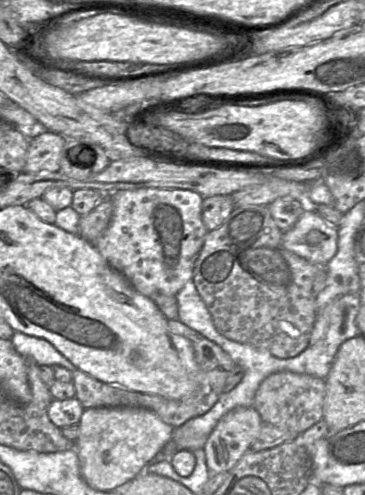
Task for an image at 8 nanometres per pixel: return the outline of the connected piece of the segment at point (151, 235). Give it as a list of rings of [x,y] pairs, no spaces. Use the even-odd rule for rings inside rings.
[[[161,188],[121,190],[110,195],[113,216],[95,248],[115,271],[121,273],[144,296],[151,298],[154,293],[177,295],[192,278],[196,259],[208,233],[201,218],[203,197],[190,190]]]

